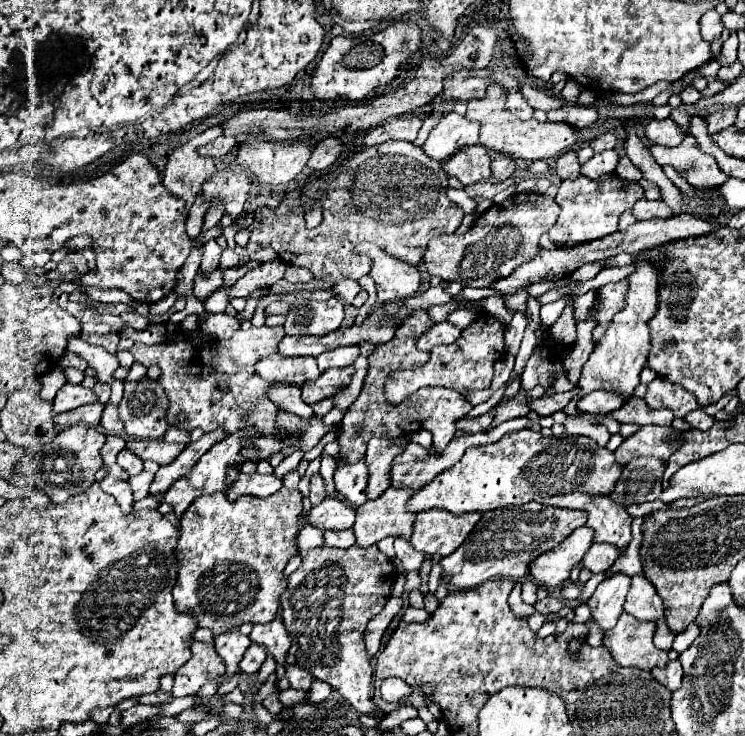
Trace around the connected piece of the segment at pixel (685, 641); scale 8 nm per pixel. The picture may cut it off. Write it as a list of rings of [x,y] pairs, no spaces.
[[[691,622],[677,638],[675,638],[675,642],[673,642],[673,650],[677,650],[677,652],[685,652],[691,644],[693,644],[693,640],[699,636],[699,626],[695,624],[695,622]]]

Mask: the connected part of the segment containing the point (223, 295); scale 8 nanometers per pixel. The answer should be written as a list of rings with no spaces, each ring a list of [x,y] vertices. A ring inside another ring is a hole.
[[[221,288],[215,294],[211,294],[211,298],[207,298],[207,302],[205,302],[205,310],[209,310],[209,312],[223,312],[229,306],[229,302],[231,302],[229,290],[231,288]]]

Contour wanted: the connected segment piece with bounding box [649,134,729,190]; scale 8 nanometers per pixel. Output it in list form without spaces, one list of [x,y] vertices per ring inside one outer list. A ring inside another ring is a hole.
[[[687,134],[687,138],[679,146],[651,146],[649,150],[661,166],[671,164],[677,172],[685,172],[683,178],[697,190],[715,188],[729,178],[725,172],[719,170],[713,156],[707,156],[699,150],[697,140],[691,134]]]

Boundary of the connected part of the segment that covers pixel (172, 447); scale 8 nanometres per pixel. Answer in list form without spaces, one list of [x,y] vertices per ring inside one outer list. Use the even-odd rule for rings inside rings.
[[[155,439],[128,442],[125,448],[133,451],[143,461],[155,460],[157,464],[169,464],[185,450],[185,444],[167,444],[161,439]]]

